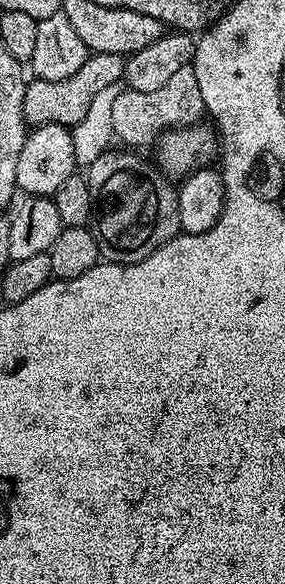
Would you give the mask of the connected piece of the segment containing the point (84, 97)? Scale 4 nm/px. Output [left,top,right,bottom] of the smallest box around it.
[24,52,126,129]

